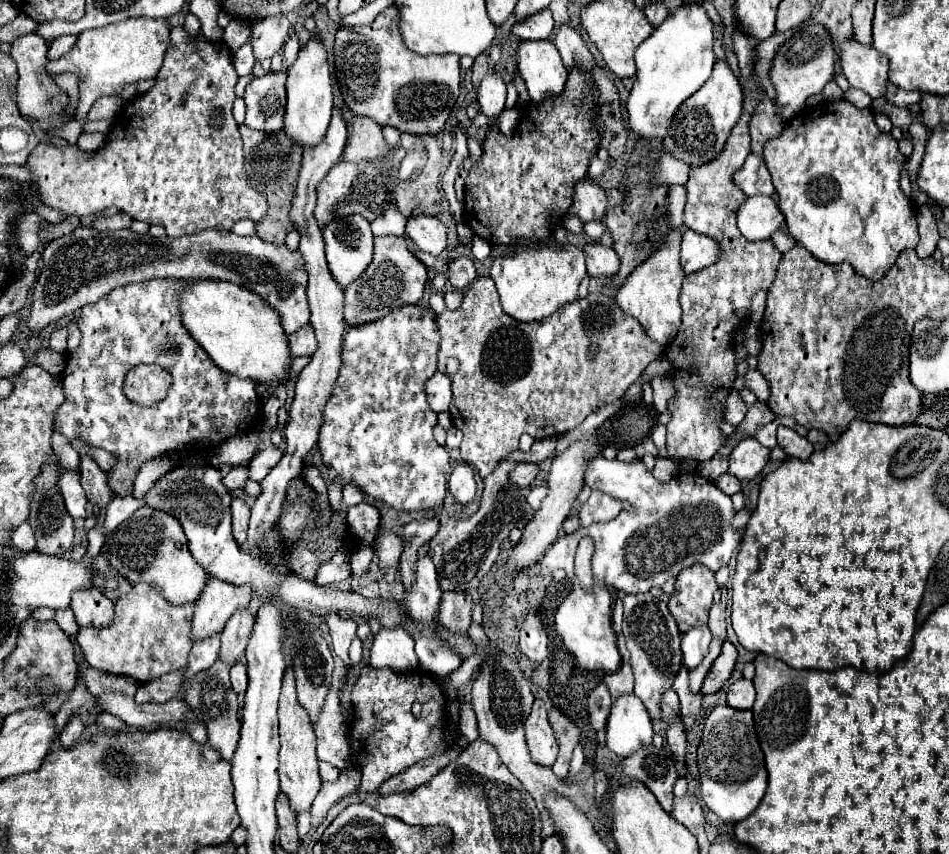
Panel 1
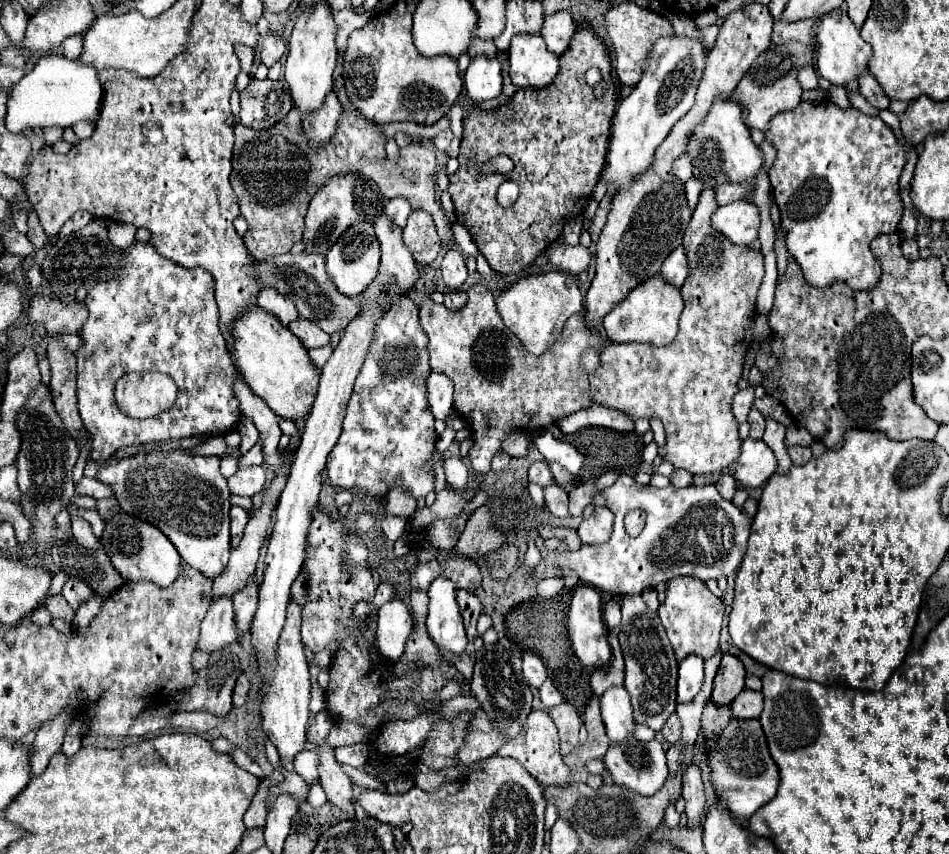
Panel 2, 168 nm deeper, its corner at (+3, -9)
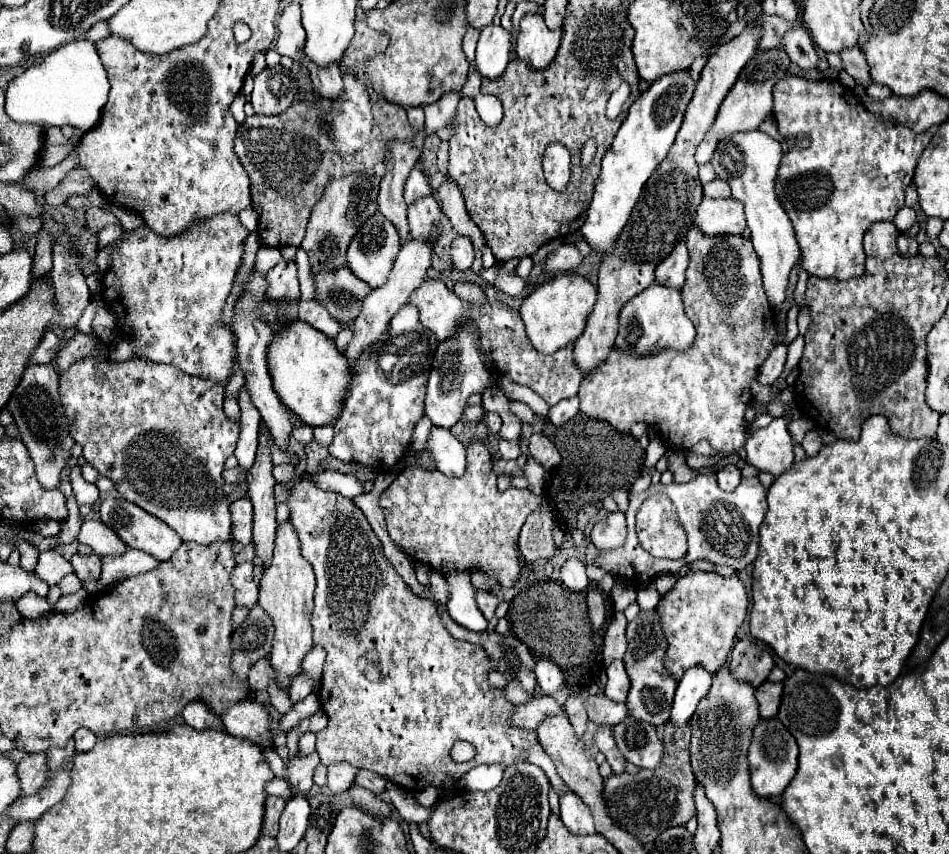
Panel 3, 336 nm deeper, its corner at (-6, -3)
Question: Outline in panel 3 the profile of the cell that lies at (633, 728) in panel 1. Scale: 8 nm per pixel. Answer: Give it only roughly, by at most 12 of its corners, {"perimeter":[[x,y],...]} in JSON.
{"perimeter":[[611,662],[605,696],[625,702],[629,682],[623,662]]}

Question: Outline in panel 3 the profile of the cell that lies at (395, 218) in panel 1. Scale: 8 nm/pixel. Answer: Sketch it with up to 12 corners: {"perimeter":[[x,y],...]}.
{"perimeter":[[415,166],[405,182],[405,202],[431,194],[429,176]]}

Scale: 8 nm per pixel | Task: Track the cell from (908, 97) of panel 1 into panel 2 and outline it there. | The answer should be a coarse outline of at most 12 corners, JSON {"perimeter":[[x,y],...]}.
{"perimeter":[[872,74],[860,78],[860,94],[878,110],[890,108],[890,98]]}

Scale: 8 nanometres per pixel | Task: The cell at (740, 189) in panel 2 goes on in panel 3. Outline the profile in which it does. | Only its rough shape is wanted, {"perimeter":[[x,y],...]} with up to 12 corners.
{"perimeter":[[721,178],[703,186],[703,196],[729,198],[727,182]]}

